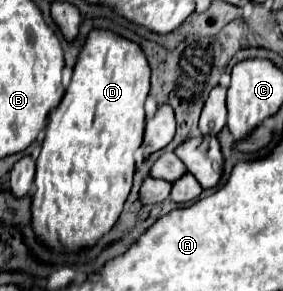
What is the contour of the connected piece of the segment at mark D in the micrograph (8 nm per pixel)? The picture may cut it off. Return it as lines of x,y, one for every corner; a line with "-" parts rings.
91,31
89,33
89,39
85,41
85,47
77,59
77,65
75,65
75,71
73,71
73,79
71,79
71,85
63,97
63,101
59,103
57,109
51,111
49,115
49,123
47,123
47,129
45,129
45,139
43,139
43,145
41,145
41,153
37,157
37,173
35,173
35,193
33,193
33,203
31,203
31,227
33,227
33,233
35,233
35,239
49,247
51,251
55,253
77,253
81,249
87,249
87,247
93,247
105,233
111,231
111,227
117,223
121,211
123,211
123,203
131,191
131,181
133,181
133,171
135,171
135,151
139,149
141,141
143,141
143,127
145,127
145,111
143,111
143,105
145,105
145,99
147,99
147,93
149,93
149,77
151,77
151,69
149,69
149,63
145,59
145,55
141,53
141,47
127,41
127,39
121,39
109,31

